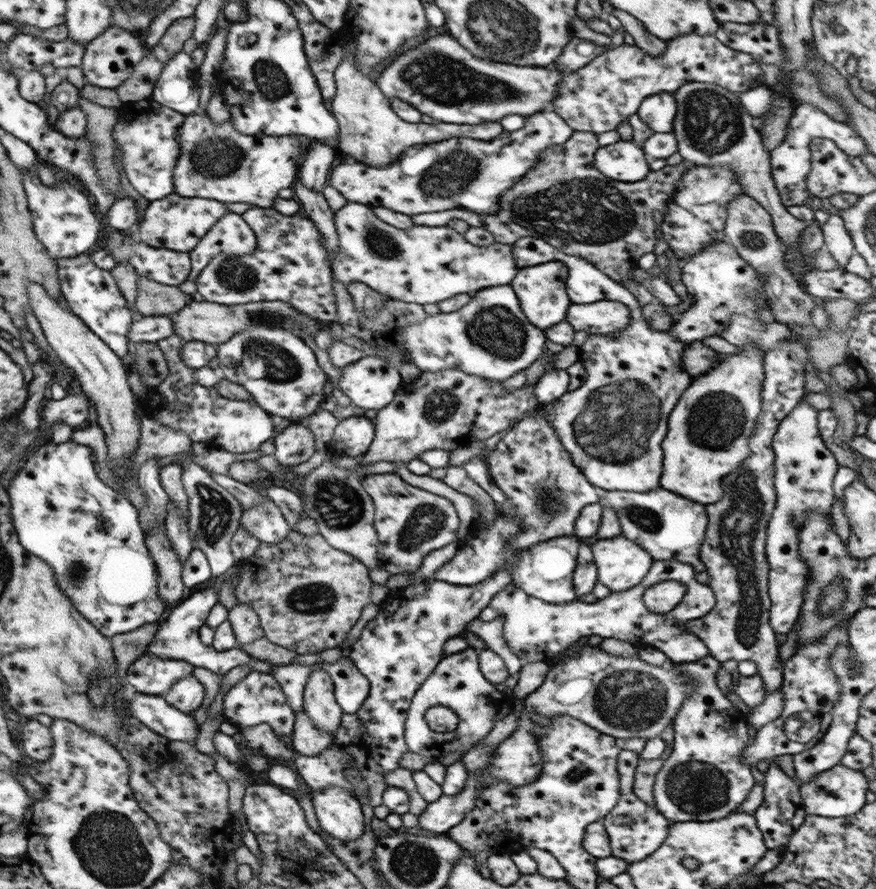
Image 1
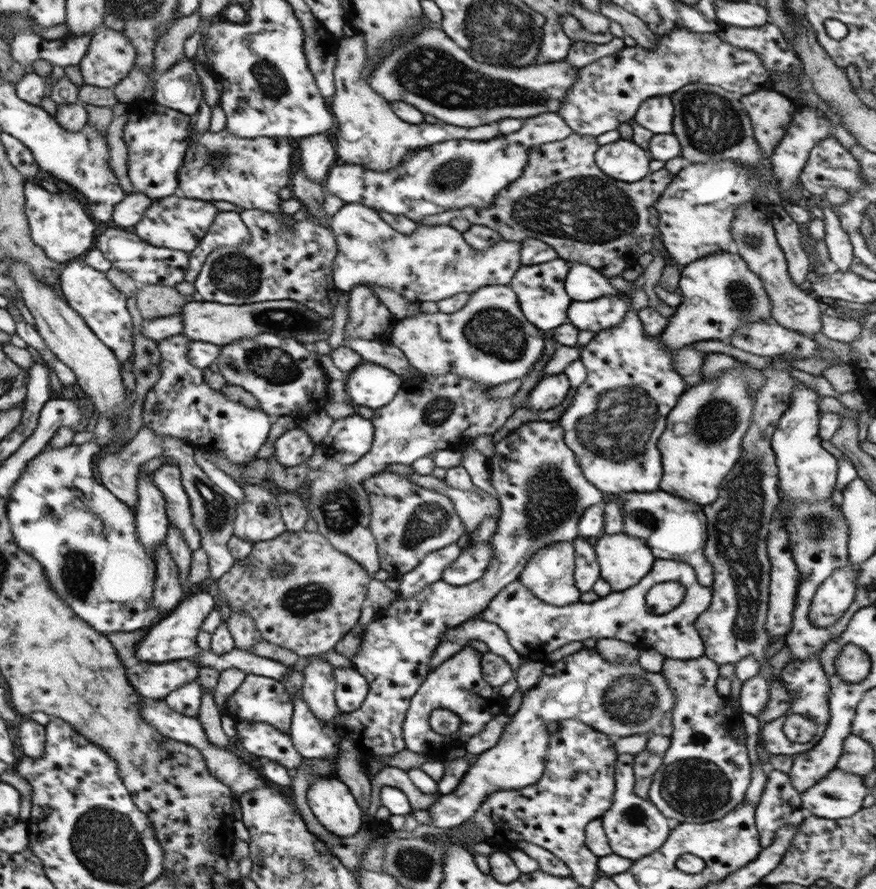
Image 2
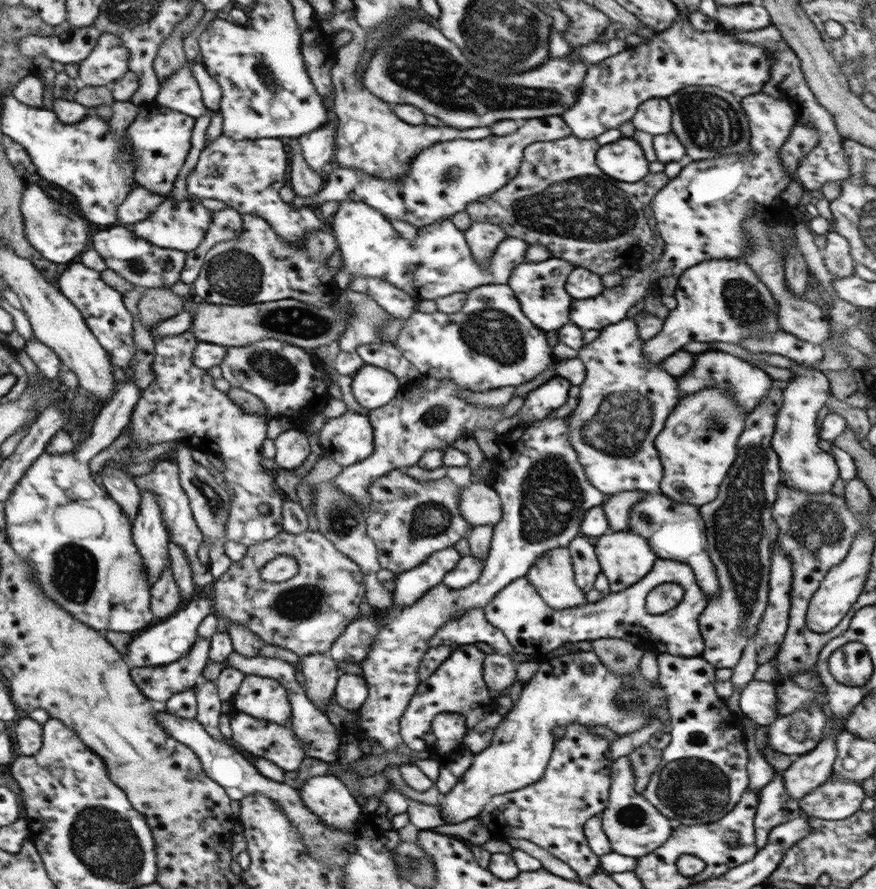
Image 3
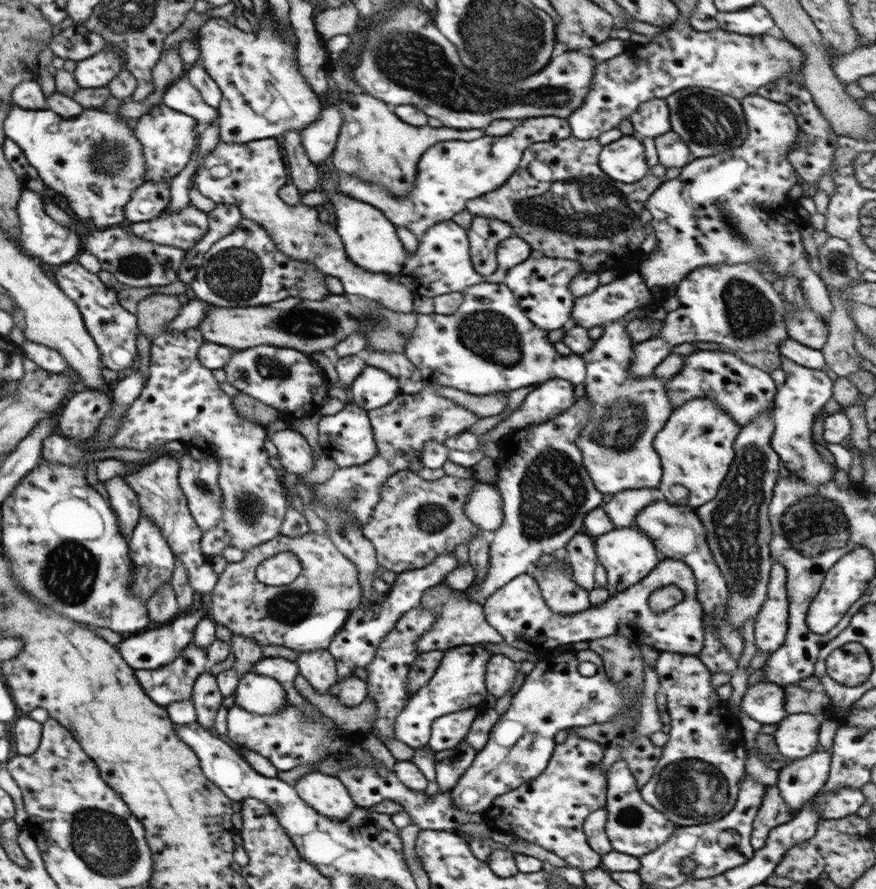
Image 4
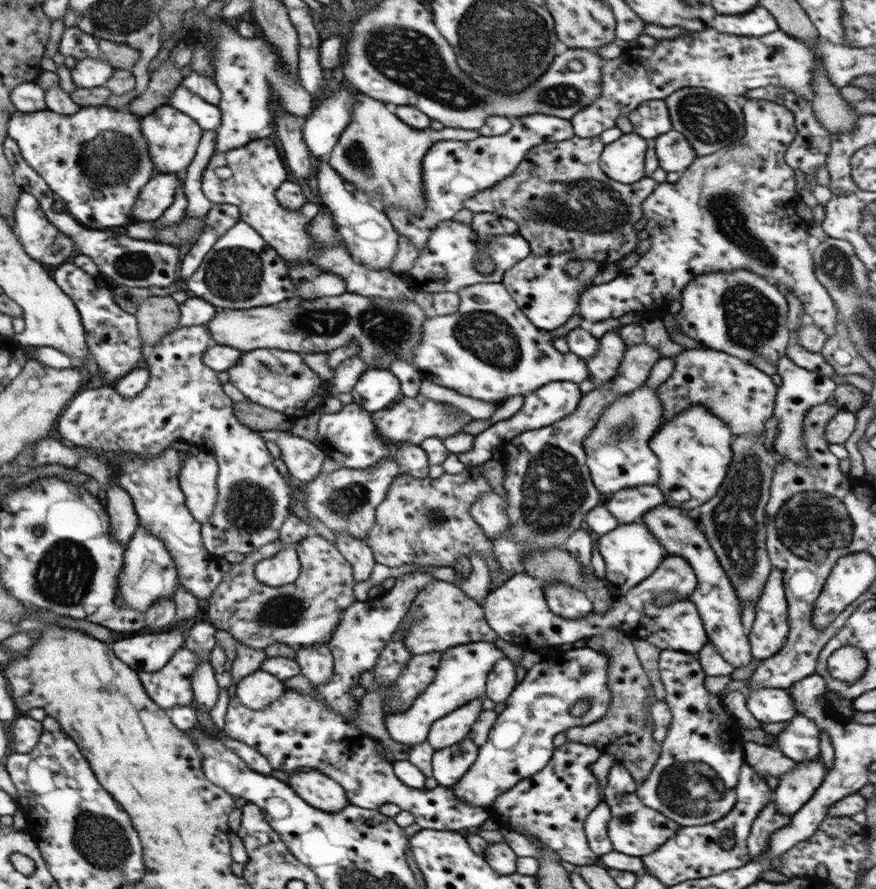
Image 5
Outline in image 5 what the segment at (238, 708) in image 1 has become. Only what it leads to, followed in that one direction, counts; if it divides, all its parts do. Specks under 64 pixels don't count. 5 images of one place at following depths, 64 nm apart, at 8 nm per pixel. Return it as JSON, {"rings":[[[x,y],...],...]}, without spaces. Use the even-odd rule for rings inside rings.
{"rings":[[[261,669],[244,676],[235,688],[235,696],[253,710],[266,707],[285,692],[280,680]]]}

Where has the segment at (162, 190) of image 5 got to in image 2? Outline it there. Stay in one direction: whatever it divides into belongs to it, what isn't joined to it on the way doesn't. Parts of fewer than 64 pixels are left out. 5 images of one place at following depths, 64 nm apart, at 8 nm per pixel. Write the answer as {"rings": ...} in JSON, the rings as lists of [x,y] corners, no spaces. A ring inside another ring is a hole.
{"rings":[[[135,190],[125,195],[124,199],[114,207],[110,226],[129,230],[143,218],[144,210],[147,210],[153,201]]]}

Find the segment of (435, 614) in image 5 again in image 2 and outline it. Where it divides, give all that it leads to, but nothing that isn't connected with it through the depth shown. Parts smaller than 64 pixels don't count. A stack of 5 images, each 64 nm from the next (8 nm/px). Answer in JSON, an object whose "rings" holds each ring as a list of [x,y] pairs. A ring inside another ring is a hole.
{"rings":[[[481,614],[465,619],[453,628],[448,628],[442,635],[442,642],[457,643],[461,646],[466,646],[471,640],[482,642],[489,652],[504,658],[513,671],[522,661],[517,652],[508,644],[501,628],[483,619]]]}

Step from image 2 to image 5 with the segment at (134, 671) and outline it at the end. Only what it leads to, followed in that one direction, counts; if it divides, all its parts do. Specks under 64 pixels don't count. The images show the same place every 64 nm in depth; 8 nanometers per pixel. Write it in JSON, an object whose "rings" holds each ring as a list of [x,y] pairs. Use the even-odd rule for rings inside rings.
{"rings":[[[177,648],[159,670],[137,672],[147,695],[166,712],[176,704],[192,704],[190,678],[198,667],[198,656],[187,648]]]}

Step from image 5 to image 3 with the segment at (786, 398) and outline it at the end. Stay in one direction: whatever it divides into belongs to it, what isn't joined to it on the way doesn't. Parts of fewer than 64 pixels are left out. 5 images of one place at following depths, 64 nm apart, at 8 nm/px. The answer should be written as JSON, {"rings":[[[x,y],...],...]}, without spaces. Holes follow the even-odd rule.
{"rings":[[[791,366],[793,378],[786,382],[781,392],[781,408],[775,415],[774,432],[770,441],[773,452],[778,456],[781,470],[781,482],[790,487],[815,496],[831,492],[831,485],[838,476],[838,468],[834,458],[819,447],[815,419],[819,409],[831,397],[827,378],[823,372],[807,370],[799,366]]]}

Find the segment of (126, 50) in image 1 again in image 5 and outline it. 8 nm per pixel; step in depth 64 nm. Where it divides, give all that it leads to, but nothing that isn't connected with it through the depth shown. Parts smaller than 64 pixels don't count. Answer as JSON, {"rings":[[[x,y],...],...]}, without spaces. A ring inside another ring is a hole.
{"rings":[[[78,60],[70,71],[72,83],[81,88],[101,87],[112,76],[113,66],[103,60]]]}

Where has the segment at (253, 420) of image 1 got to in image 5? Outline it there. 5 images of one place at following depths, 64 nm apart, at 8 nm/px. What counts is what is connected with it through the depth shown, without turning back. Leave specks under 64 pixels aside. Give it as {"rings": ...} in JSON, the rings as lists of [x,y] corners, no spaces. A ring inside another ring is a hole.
{"rings":[[[205,325],[177,327],[163,336],[157,343],[147,349],[143,362],[148,370],[147,385],[133,398],[121,398],[111,386],[93,385],[75,396],[60,416],[57,427],[58,438],[67,444],[85,447],[94,452],[125,452],[137,456],[152,457],[164,451],[173,441],[183,441],[210,452],[216,460],[217,500],[213,504],[213,513],[199,526],[199,537],[203,549],[219,558],[227,552],[247,555],[278,538],[278,530],[285,517],[291,513],[289,502],[292,490],[275,469],[265,442],[258,436],[259,432],[241,425],[232,413],[232,401],[224,394],[217,380],[217,374],[201,364],[201,355],[206,348],[215,344]]]}

